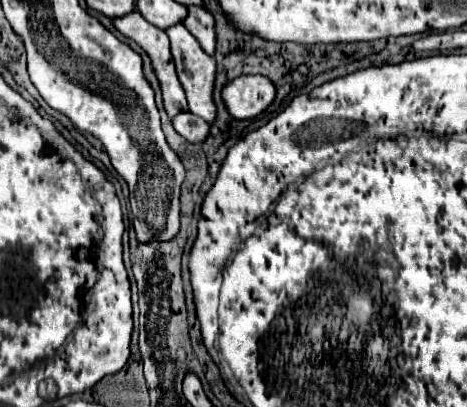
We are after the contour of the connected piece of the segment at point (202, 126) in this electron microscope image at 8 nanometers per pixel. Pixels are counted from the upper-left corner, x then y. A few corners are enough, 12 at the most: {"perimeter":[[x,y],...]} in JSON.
{"perimeter":[[193,113],[173,117],[173,127],[189,143],[203,143],[209,123]]}

